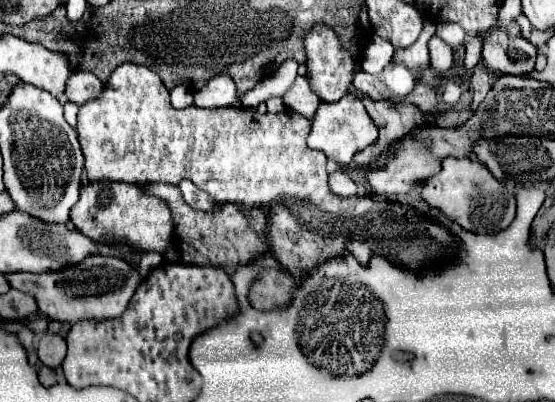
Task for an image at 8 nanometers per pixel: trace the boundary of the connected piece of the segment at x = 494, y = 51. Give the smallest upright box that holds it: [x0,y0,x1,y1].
[482,29,538,77]

